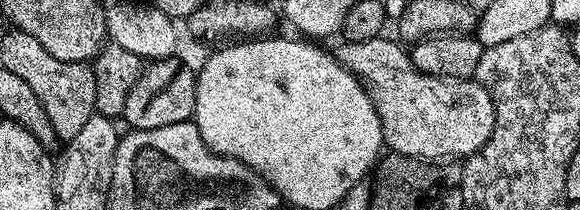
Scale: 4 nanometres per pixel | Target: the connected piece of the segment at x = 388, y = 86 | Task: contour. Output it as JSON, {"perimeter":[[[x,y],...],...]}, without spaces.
{"perimeter":[[[378,35],[366,42],[345,43],[338,57],[340,67],[358,81],[372,105],[383,143],[391,151],[403,156],[433,162],[444,162],[447,156],[466,158],[474,152],[479,152],[492,133],[493,118],[492,100],[483,85],[477,84],[475,79],[442,80],[436,76],[423,75],[413,66],[411,55],[399,43],[396,45],[384,39],[383,35]]]}

